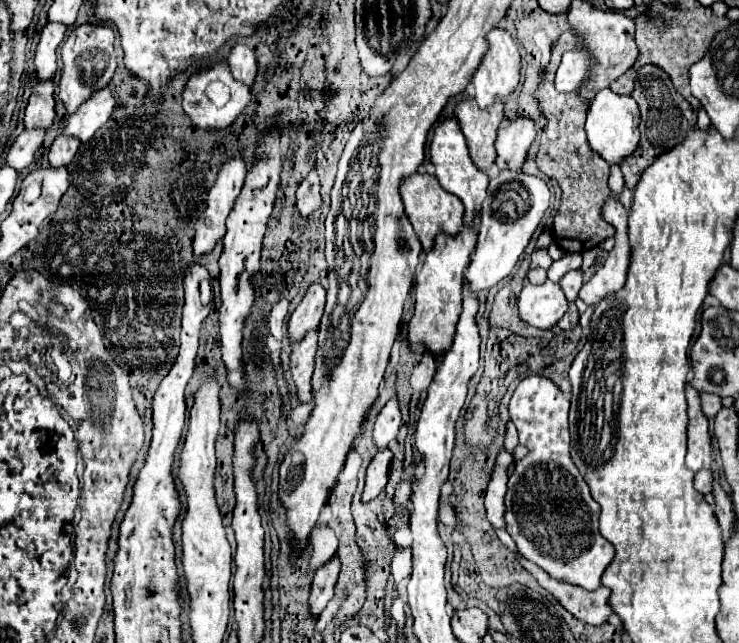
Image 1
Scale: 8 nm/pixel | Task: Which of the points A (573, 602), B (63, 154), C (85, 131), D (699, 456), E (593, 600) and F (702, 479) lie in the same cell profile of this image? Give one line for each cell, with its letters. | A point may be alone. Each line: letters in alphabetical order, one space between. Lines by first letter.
A E
B
C
D
F

